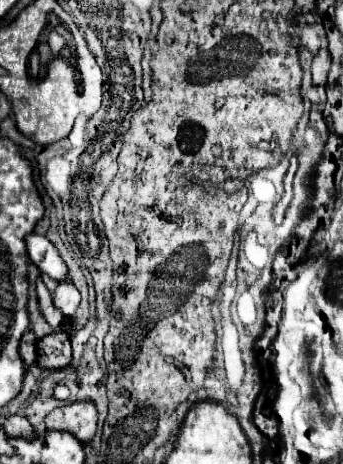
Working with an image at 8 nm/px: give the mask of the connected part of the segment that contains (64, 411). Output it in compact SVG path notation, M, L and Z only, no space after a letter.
M73 402L47 414L47 430L71 432L79 442L89 442L97 430L97 406L93 402Z

